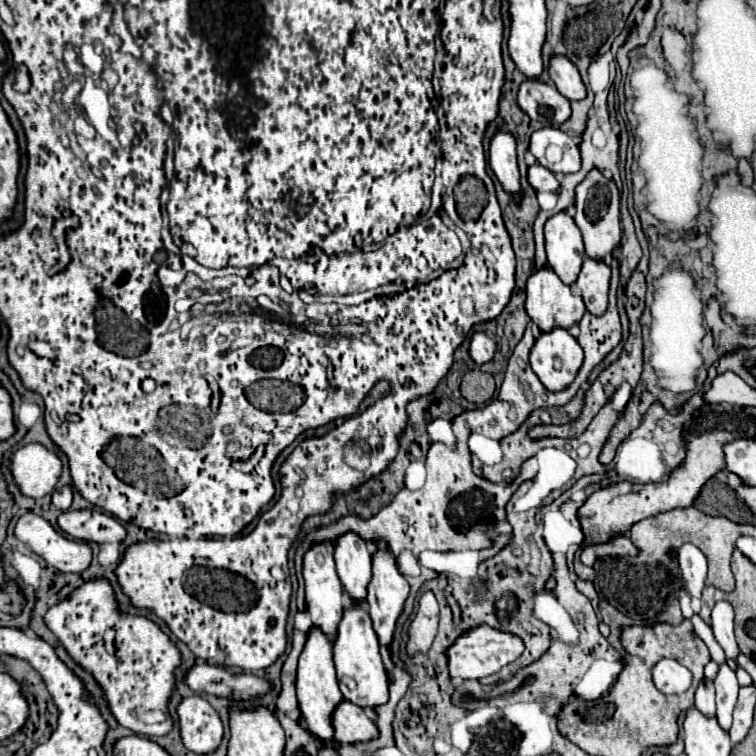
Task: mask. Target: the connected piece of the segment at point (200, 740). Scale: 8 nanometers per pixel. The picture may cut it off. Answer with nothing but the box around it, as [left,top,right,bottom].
[177,697,223,753]

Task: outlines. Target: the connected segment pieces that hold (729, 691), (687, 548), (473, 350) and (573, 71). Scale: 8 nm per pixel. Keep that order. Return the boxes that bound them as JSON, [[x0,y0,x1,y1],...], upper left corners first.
[[713,663,739,731],[679,543,707,599],[469,331,495,365],[549,55,585,101]]

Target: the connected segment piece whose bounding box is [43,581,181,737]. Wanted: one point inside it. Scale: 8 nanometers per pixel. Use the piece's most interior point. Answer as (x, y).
(139, 678)

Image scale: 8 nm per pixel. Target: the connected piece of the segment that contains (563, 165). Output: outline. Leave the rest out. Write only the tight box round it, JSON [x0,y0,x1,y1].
[529,127,581,175]

